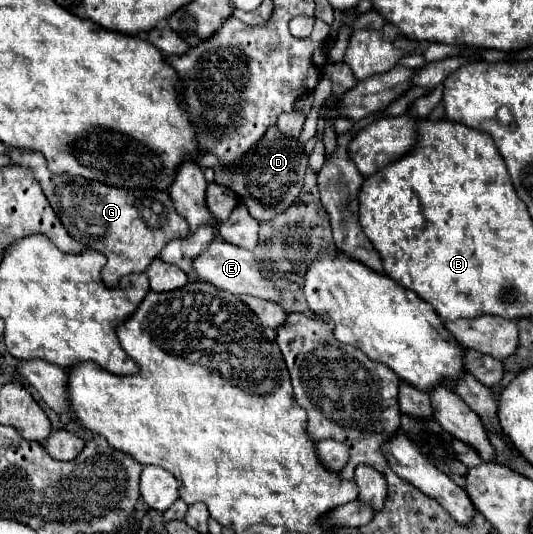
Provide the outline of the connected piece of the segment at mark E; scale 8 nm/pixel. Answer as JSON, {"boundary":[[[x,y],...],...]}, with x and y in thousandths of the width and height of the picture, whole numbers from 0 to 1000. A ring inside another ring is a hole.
{"boundary":[[[403,446],[381,476],[362,483],[362,506],[381,528],[392,528],[392,532],[400,532],[400,536],[407,536],[415,543],[426,543],[426,547],[433,547],[441,554],[467,551],[467,554],[508,562],[508,566],[523,566],[523,547],[512,539],[512,532],[501,521],[493,521],[486,513],[475,472],[445,464],[445,461],[437,461],[437,457],[430,457],[430,453],[415,449],[415,446]]]}

